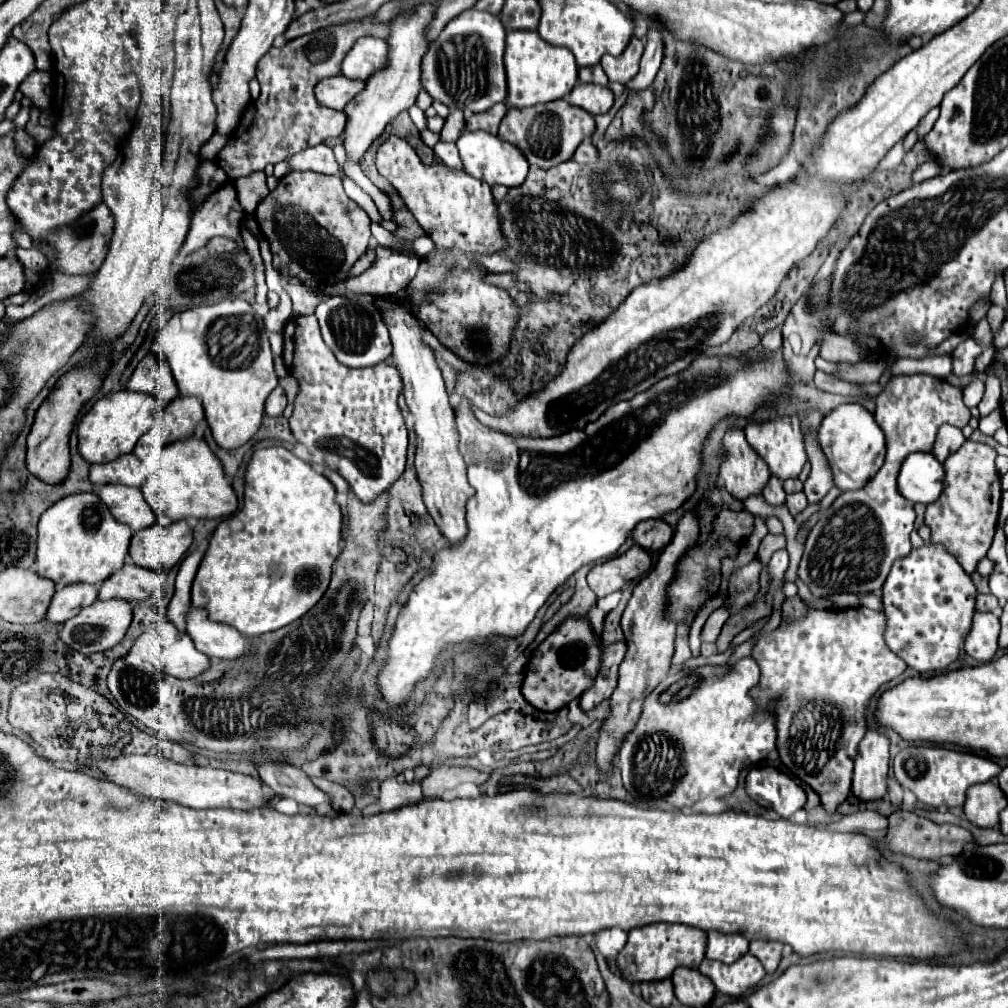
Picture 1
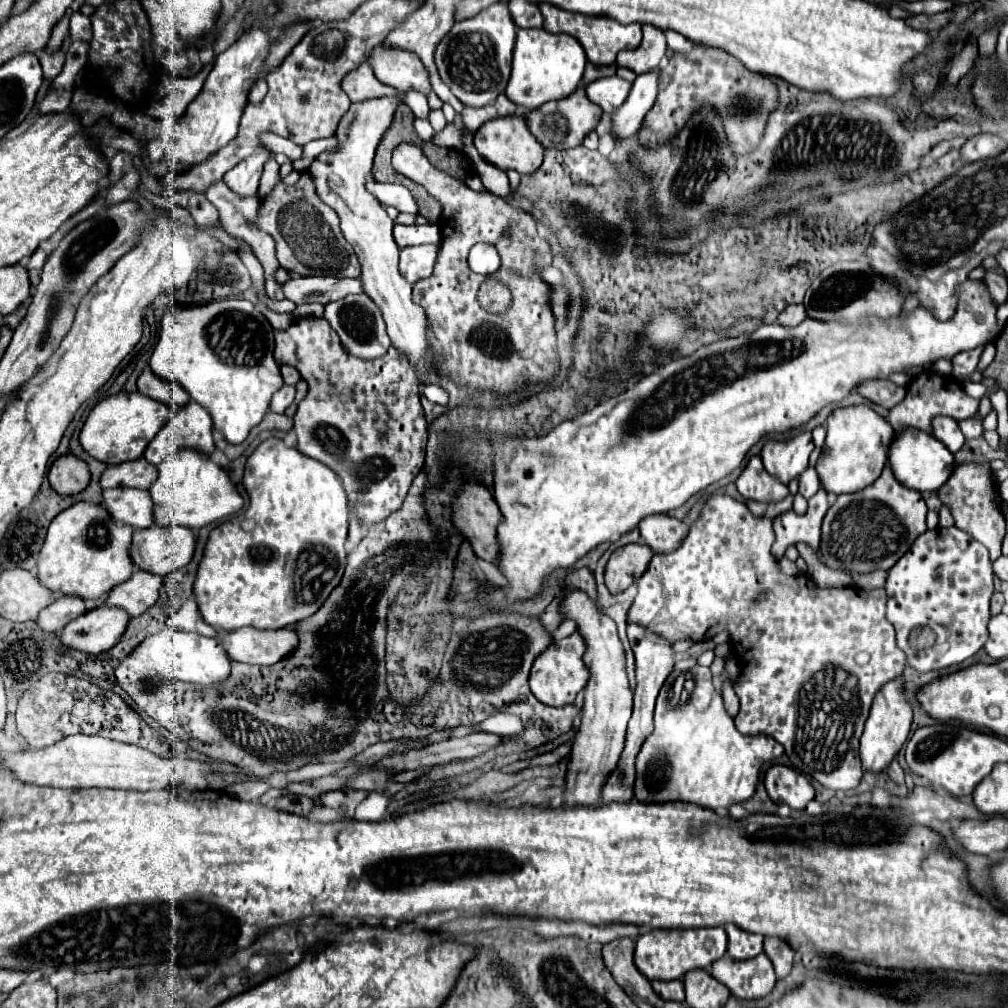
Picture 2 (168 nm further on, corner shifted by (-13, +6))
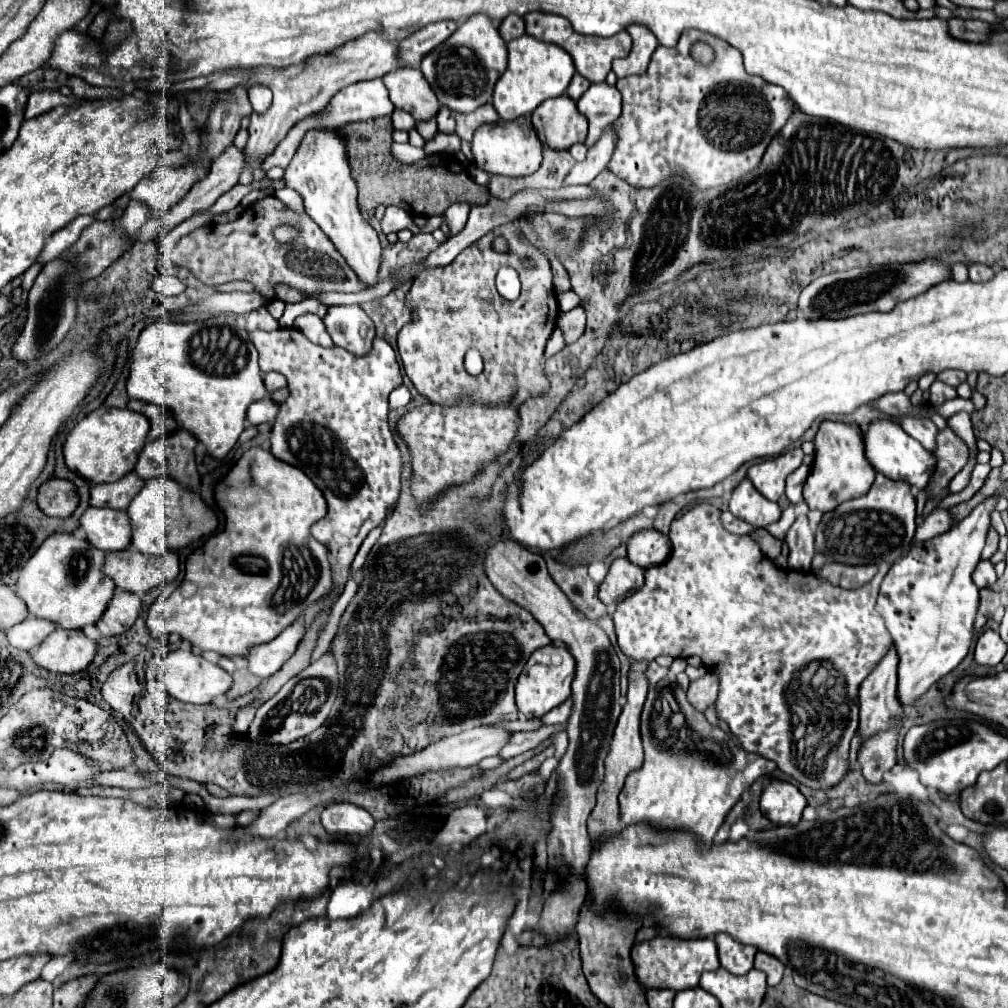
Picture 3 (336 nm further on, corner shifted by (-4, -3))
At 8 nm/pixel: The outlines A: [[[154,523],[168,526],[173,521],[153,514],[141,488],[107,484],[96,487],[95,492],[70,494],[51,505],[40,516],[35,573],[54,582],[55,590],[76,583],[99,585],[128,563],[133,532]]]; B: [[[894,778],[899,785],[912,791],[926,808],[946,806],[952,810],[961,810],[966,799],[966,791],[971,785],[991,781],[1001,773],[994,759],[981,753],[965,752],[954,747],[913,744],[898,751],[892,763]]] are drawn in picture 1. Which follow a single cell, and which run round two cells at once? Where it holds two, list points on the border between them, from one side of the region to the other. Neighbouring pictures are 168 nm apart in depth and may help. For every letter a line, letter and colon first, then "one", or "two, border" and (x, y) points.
A: two, border (96, 491), (97, 496), (109, 512), (119, 522), (123, 522), (132, 532)
B: one

